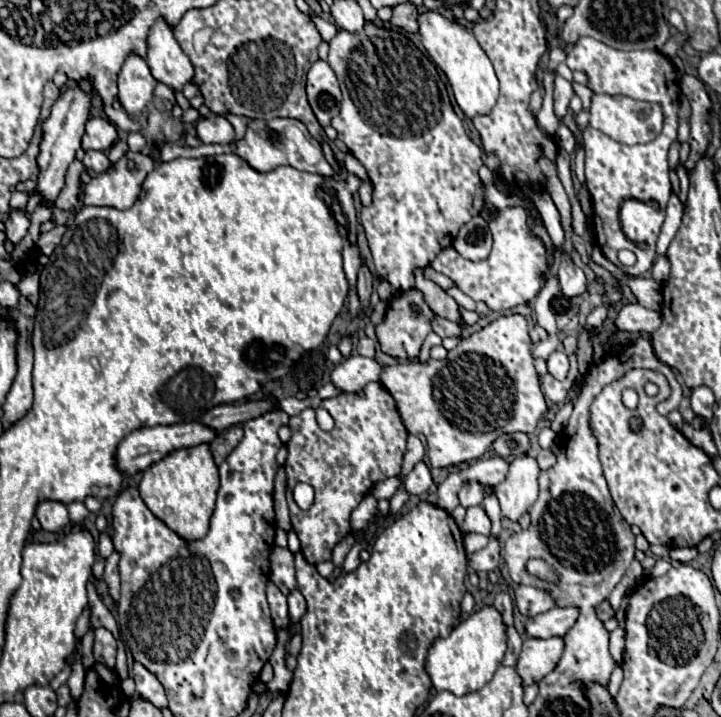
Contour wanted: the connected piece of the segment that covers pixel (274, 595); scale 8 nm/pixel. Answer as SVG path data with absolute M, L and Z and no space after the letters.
M270 580L266 586L266 596L272 612L272 620L276 628L286 628L288 626L288 606L286 606L286 596L276 588L276 584Z

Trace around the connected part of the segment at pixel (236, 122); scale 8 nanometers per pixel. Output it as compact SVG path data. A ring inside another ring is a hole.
M230 116L230 124L234 126L234 132L236 132L236 136L234 136L234 140L238 142L238 140L242 140L244 138L244 132L246 132L246 124L248 124L248 118L244 118L244 116Z

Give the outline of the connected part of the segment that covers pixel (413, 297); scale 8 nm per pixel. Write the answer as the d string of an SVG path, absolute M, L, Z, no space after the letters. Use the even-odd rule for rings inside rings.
M408 290L398 294L396 298L390 300L390 306L386 310L386 316L380 324L376 324L376 338L380 344L380 350L388 356L394 358L402 358L402 360L414 360L430 332L430 318L434 316L434 312L428 308L428 304L422 298L422 292ZM414 308L418 310L418 314L414 314Z

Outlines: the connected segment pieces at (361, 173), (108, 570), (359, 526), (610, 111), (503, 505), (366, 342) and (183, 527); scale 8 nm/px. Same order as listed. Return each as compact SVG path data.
M346 154L346 160L344 160L344 168L346 168L346 172L348 174L354 174L354 176L358 176L360 180L368 180L368 176L366 176L366 170L364 170L364 166L352 156L352 154Z
M116 552L106 560L104 582L108 586L110 598L114 600L114 604L118 604L118 598L120 598L120 576L118 576L118 554Z
M368 494L350 514L350 528L352 532L360 532L364 530L376 516L376 498L372 494Z
M594 94L592 104L590 104L590 126L622 144L630 144L630 146L646 144L646 142L652 142L662 132L662 110L656 104L640 102L628 96Z
M520 456L510 462L508 478L496 486L502 518L518 522L520 516L536 502L538 474L540 468L532 456Z
M362 336L358 346L356 346L356 352L360 356L368 356L368 358L374 358L374 342L368 338L368 336Z
M198 444L170 452L160 462L144 470L138 490L144 504L184 540L204 538L218 492L218 466L214 464L210 446Z

